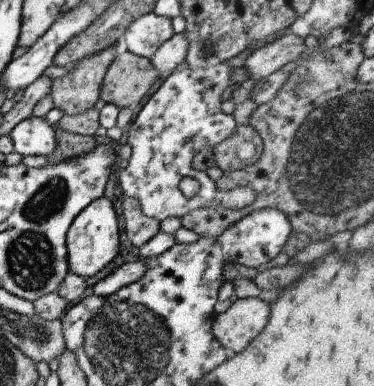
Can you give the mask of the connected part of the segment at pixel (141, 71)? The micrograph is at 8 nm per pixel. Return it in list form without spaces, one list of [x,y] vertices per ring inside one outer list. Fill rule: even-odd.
[[[128,51],[114,57],[109,63],[101,81],[99,98],[118,109],[136,105],[146,97],[152,83],[158,79],[157,69],[149,58],[143,58]]]

